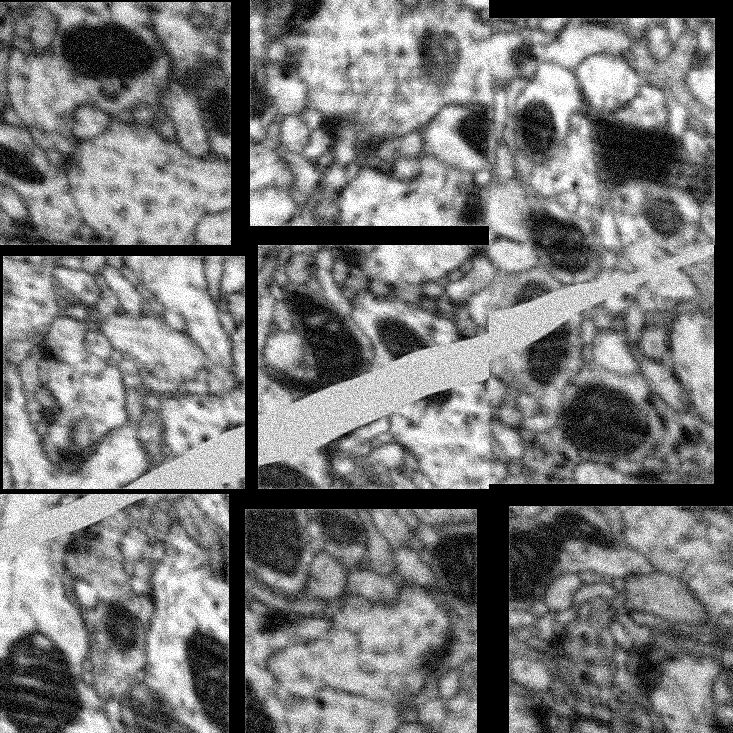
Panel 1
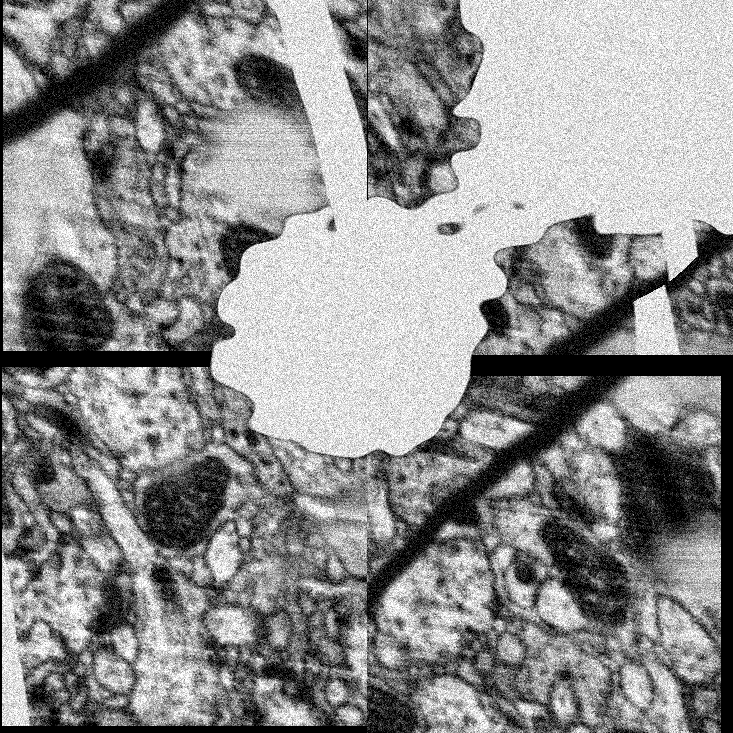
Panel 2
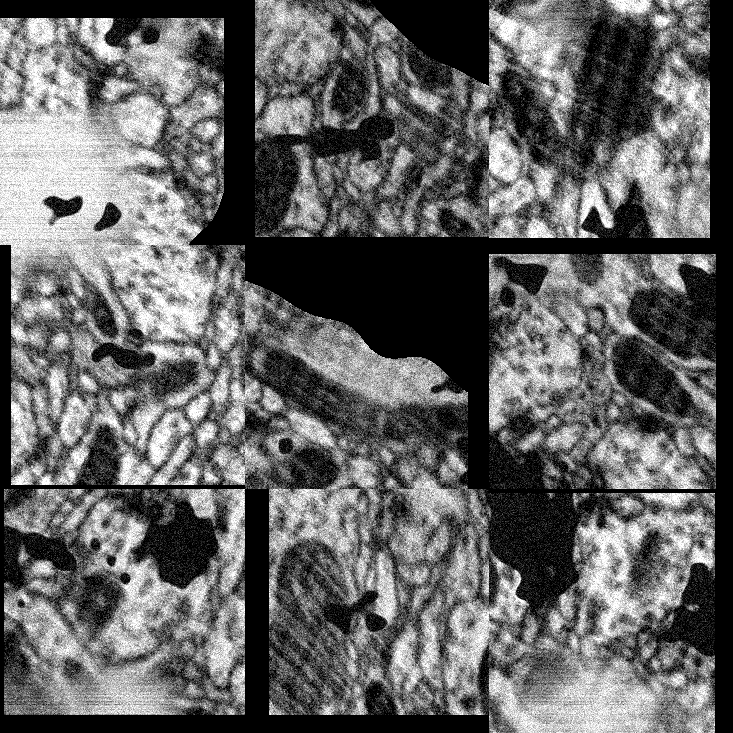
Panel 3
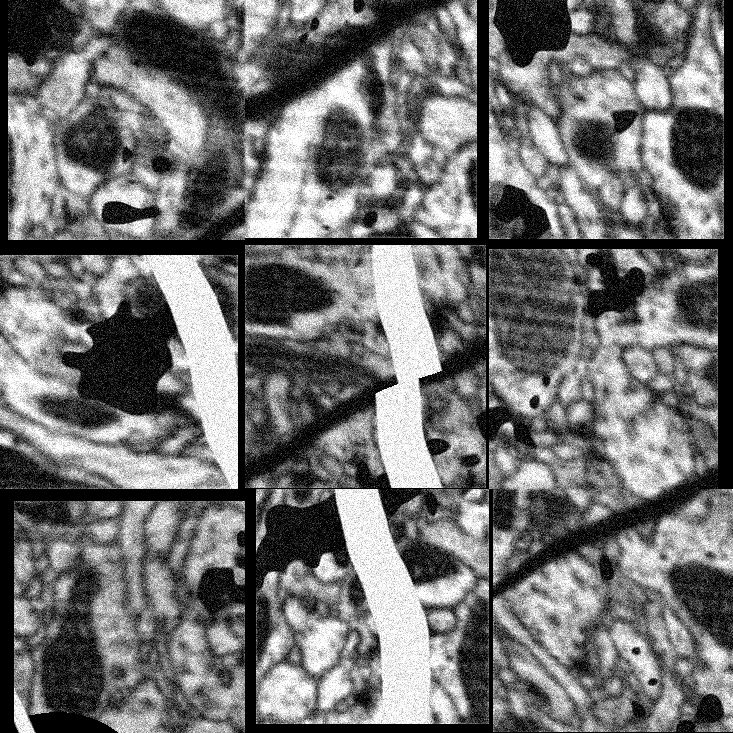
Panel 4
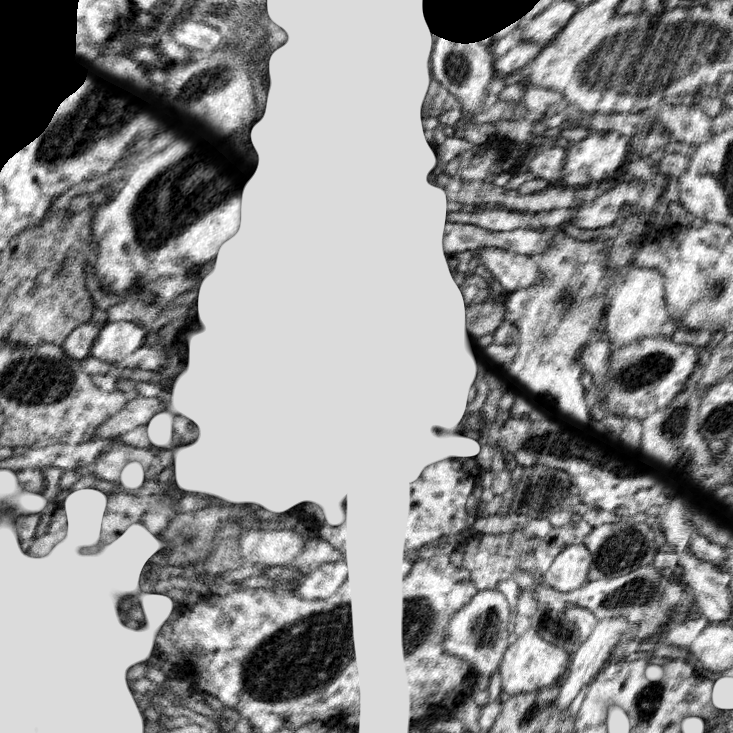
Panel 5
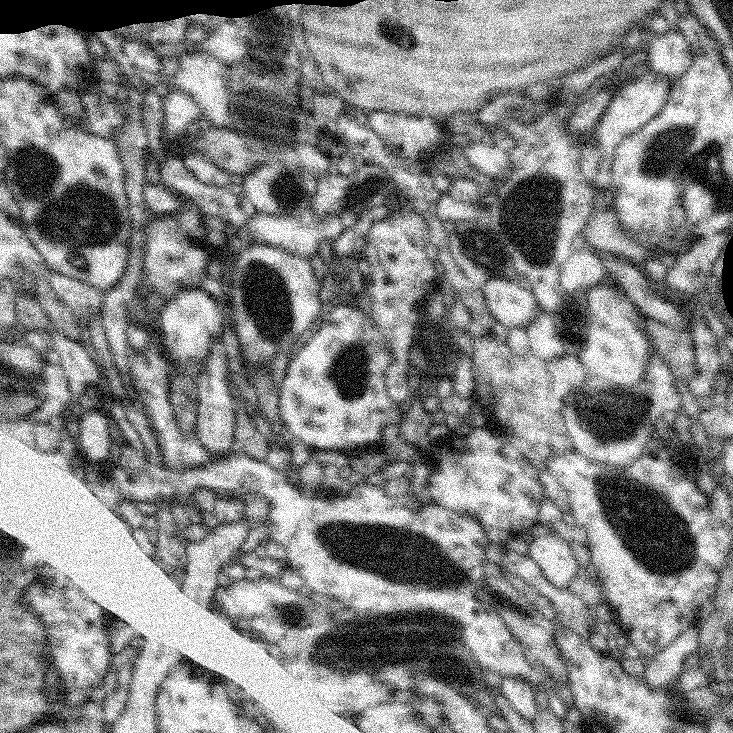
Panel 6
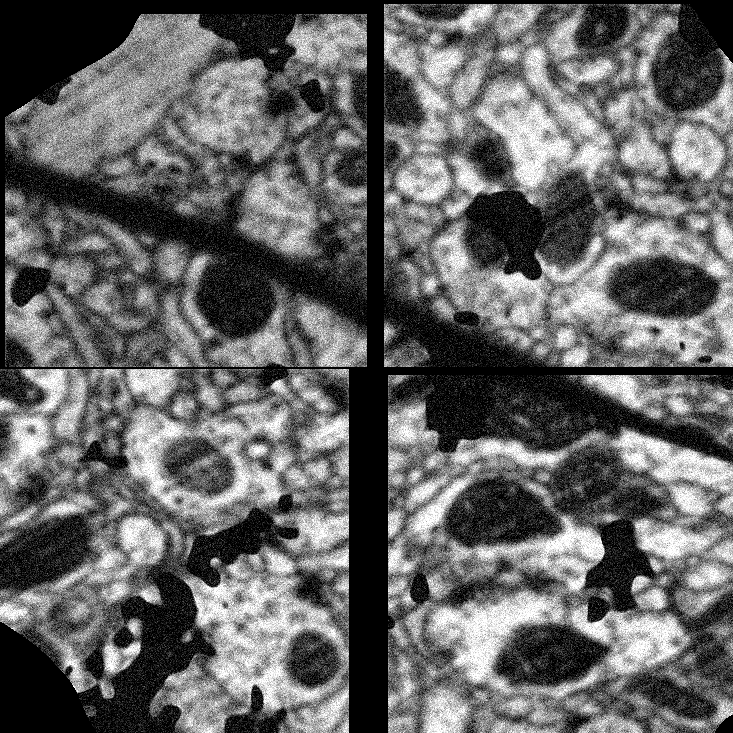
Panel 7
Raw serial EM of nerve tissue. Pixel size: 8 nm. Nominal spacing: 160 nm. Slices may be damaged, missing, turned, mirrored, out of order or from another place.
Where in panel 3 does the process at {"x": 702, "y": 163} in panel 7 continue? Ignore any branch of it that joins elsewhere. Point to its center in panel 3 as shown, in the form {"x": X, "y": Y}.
{"x": 141, "y": 118}

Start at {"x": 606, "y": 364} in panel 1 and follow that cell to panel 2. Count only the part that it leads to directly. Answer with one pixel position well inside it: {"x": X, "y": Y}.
{"x": 636, "y": 679}

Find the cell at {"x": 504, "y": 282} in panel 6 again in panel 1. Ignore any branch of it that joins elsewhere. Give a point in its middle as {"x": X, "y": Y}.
{"x": 511, "y": 245}

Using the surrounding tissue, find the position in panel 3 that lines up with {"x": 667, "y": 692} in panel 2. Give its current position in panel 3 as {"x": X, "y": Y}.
{"x": 60, "y": 63}

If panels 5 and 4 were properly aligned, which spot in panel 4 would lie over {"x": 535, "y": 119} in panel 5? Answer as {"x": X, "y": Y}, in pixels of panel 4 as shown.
{"x": 591, "y": 388}

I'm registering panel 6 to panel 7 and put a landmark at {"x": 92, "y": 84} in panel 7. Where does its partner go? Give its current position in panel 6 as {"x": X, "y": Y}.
{"x": 351, "y": 31}

